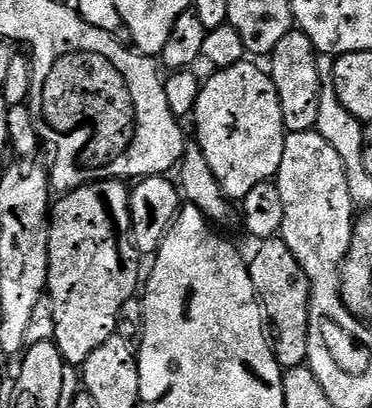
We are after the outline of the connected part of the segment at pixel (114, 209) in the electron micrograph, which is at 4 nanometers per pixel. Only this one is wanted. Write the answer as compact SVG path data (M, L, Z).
M120 179L90 181L51 206L46 297L54 311L54 340L69 366L83 367L114 336L122 303L141 288L142 254L132 242L129 192Z

